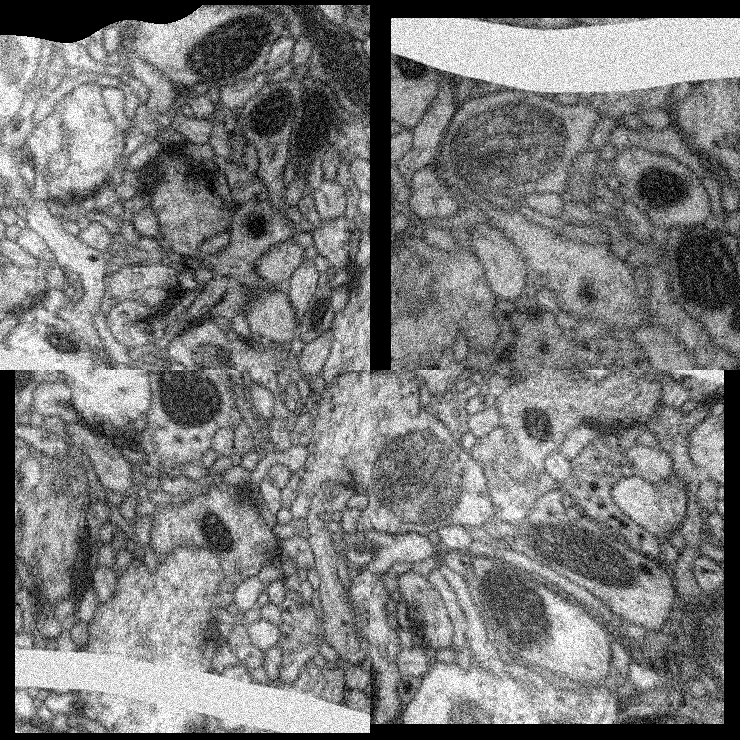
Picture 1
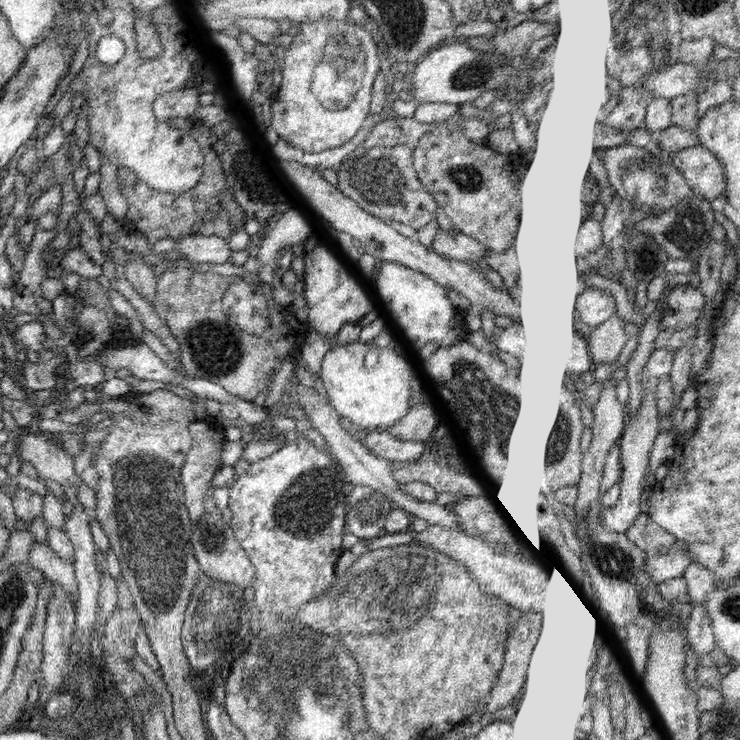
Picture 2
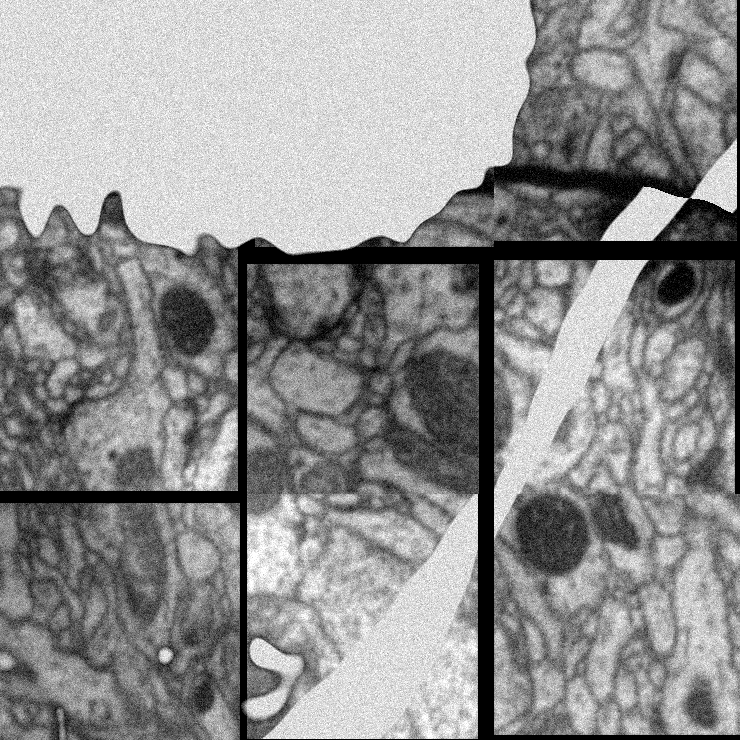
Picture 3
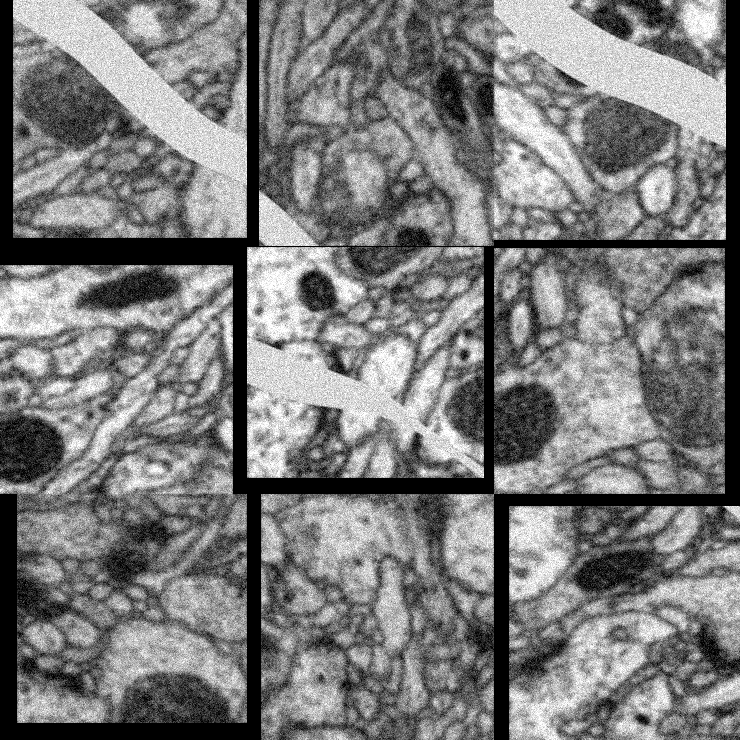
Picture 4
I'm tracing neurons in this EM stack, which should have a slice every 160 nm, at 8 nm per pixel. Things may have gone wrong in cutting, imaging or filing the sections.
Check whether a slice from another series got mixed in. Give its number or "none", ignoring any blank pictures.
none

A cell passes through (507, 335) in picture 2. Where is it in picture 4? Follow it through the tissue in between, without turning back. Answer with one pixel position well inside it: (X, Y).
(81, 632)

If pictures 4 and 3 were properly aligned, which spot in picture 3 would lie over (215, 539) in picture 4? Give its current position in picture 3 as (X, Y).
(663, 483)

